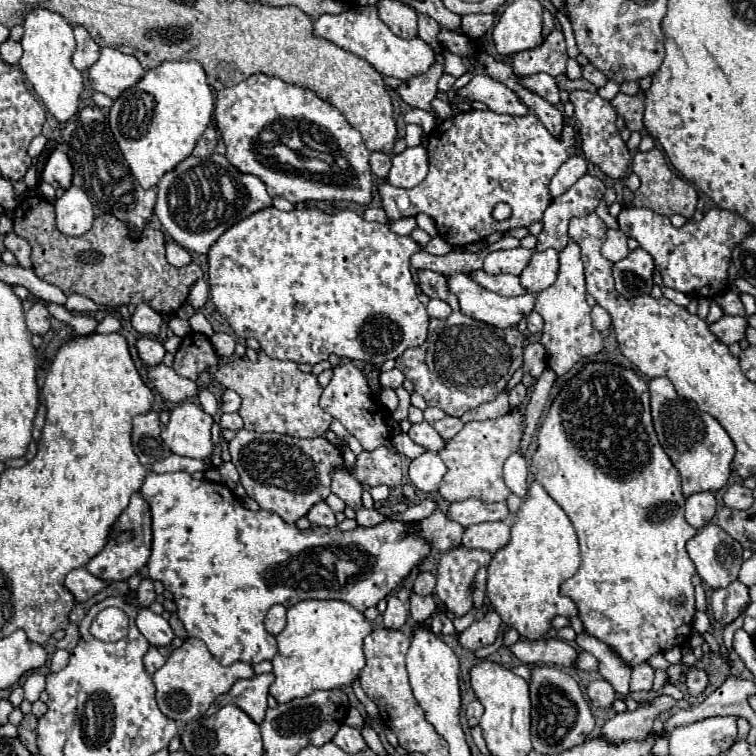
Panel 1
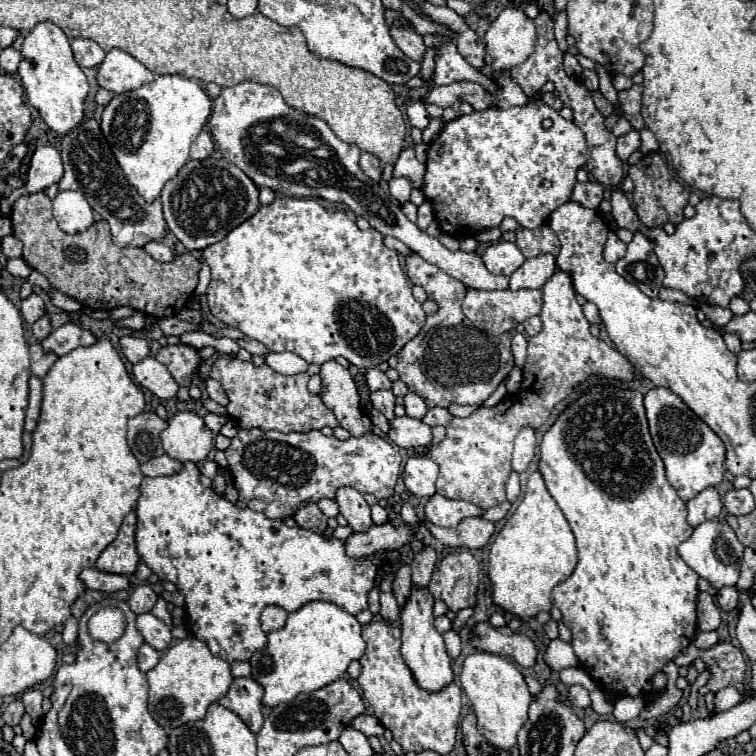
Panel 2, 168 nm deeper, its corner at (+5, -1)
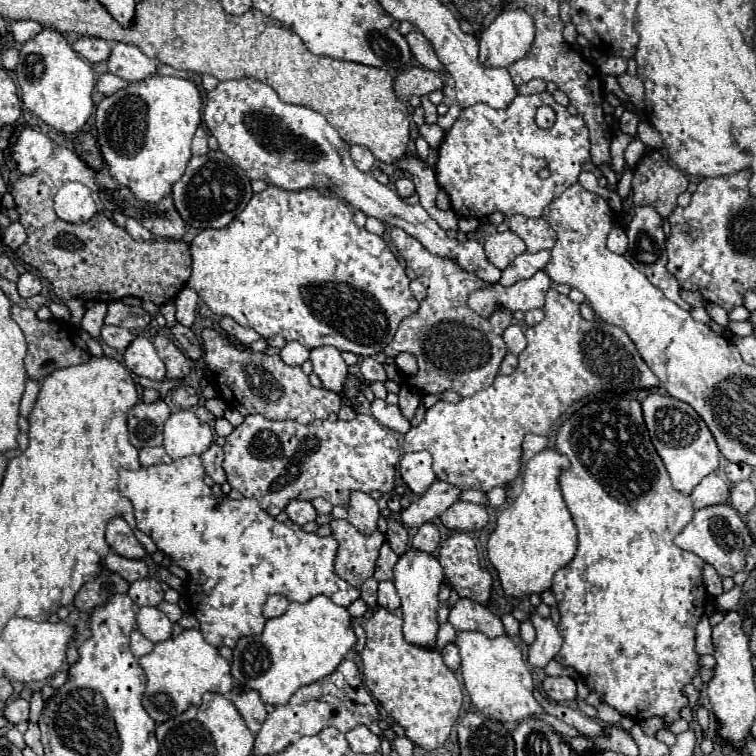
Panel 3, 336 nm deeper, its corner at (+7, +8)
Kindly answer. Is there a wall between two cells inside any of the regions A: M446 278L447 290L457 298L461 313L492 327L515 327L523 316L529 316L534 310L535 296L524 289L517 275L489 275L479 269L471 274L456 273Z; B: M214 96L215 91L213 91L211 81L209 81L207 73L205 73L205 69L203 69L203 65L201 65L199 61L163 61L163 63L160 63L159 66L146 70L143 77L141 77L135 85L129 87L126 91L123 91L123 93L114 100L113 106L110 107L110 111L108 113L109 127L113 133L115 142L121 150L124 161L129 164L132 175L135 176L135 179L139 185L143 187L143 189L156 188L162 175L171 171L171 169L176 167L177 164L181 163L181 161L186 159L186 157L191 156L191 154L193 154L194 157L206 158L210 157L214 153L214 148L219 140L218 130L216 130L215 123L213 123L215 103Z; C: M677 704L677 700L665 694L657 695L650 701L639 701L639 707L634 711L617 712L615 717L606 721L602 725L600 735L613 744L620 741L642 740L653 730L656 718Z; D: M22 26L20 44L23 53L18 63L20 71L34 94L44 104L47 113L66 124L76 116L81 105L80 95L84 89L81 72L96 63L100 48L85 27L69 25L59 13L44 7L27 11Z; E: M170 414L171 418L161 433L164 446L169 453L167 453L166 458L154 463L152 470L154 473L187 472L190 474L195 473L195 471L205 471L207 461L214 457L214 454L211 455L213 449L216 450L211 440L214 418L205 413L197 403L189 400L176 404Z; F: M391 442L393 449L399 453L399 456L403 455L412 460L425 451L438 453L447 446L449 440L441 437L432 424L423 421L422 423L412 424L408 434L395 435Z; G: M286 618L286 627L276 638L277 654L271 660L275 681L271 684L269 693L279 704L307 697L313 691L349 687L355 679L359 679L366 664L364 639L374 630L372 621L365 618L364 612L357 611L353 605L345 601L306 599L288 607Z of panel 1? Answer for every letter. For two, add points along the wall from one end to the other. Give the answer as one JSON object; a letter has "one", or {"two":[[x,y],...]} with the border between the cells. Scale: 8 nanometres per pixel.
{"A":{"two":[[470,274],[484,288],[506,296],[528,292]]},"B":{"two":[[212,122],[196,141],[192,148],[192,153]]},"C":"one","D":{"two":[[72,26],[75,46],[70,60],[80,72]]},"E":{"two":[[169,452],[172,451],[179,455],[200,458],[206,461]]},"F":{"two":[[408,434],[413,441],[420,444],[426,450]]},"G":"one"}

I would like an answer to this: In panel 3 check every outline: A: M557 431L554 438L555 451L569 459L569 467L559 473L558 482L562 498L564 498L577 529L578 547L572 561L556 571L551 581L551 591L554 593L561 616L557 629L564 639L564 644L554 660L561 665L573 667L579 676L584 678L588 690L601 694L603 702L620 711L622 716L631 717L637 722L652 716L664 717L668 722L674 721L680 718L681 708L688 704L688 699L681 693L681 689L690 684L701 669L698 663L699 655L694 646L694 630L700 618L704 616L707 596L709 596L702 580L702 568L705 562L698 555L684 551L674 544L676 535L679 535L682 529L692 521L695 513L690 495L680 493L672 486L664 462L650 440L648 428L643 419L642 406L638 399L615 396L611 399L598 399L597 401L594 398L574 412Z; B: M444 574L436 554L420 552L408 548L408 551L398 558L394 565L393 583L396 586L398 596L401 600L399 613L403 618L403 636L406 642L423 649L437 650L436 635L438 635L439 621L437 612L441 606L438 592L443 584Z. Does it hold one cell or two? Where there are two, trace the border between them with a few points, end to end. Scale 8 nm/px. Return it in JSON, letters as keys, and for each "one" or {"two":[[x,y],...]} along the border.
{"A":"one","B":"one"}

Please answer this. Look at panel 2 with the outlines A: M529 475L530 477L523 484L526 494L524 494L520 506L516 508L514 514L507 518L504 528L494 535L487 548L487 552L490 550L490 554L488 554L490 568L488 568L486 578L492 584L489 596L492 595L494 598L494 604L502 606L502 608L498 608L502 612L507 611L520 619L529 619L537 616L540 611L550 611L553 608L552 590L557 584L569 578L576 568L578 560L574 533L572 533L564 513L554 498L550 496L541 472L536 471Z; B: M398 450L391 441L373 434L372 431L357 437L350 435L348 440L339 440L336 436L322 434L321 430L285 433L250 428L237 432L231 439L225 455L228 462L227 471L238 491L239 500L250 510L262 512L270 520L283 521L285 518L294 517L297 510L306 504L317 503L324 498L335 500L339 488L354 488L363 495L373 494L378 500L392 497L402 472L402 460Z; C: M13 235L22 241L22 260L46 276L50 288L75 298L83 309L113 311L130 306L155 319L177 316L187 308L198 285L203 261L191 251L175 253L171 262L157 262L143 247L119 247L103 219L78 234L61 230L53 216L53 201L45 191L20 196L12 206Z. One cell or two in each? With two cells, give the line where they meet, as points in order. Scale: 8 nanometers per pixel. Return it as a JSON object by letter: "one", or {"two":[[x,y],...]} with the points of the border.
{"A":"one","B":"one","C":"one"}

